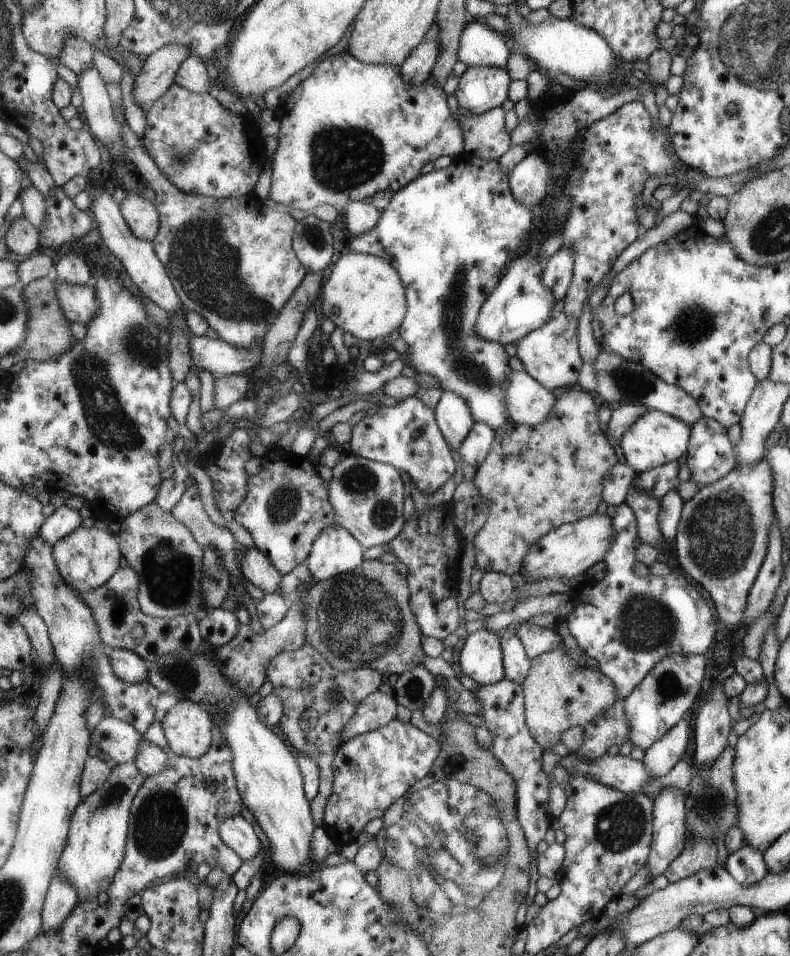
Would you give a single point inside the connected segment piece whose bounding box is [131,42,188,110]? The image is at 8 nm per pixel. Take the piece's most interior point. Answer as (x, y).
(157, 74)

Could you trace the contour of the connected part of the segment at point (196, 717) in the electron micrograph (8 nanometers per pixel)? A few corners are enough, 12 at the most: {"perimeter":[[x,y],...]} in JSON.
{"perimeter":[[179,699],[160,725],[173,755],[210,749],[214,722]]}

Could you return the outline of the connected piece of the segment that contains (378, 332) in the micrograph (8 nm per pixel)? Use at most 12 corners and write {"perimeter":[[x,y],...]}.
{"perimeter":[[348,252],[319,288],[335,329],[376,342],[402,325],[392,264]]}

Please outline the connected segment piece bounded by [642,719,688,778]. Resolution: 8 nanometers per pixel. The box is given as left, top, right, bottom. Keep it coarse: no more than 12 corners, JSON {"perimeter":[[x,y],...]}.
{"perimeter":[[687,720],[644,751],[642,762],[654,778],[681,759]]}

